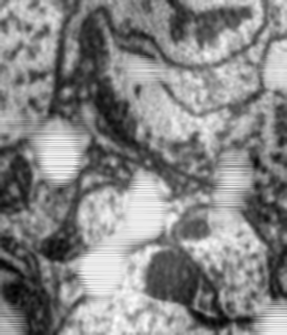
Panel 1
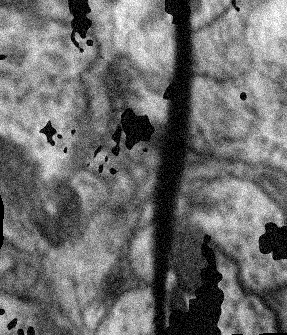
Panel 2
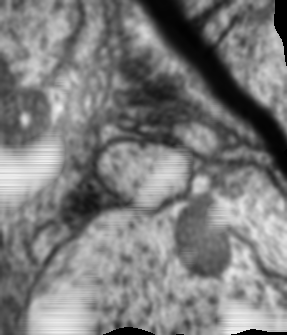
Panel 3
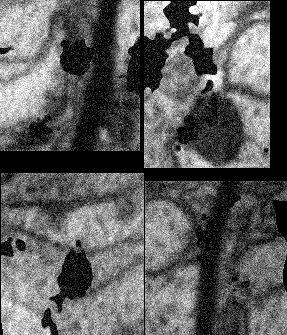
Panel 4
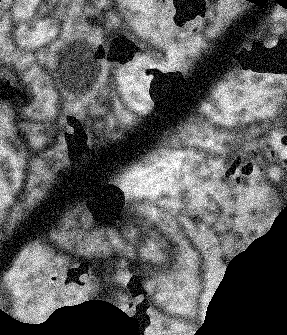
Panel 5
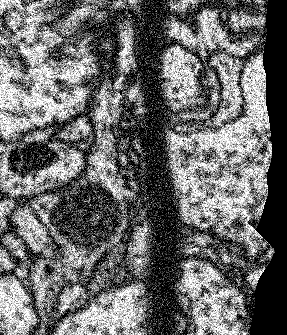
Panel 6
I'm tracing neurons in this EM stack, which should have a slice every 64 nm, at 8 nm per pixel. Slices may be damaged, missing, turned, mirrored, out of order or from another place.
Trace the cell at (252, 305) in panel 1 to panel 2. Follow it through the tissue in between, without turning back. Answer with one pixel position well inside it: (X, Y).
(253, 229)

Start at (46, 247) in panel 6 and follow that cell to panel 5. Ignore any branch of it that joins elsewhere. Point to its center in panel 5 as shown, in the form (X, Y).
(42, 31)

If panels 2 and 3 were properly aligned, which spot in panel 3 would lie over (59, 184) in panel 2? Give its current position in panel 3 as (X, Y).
(37, 97)

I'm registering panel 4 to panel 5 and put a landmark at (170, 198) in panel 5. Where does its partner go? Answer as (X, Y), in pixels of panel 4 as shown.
(68, 329)

